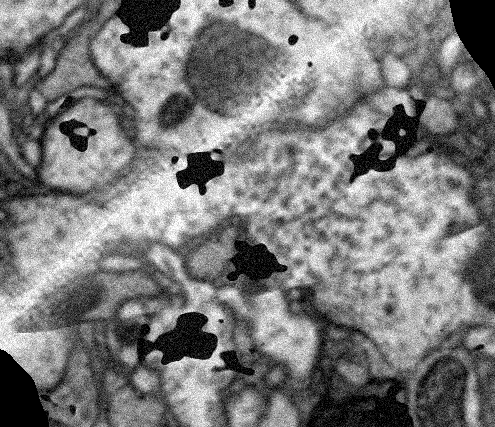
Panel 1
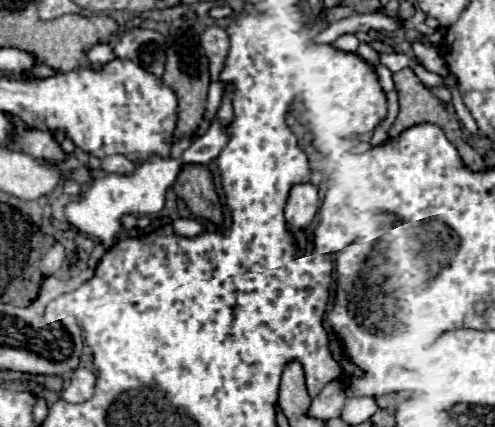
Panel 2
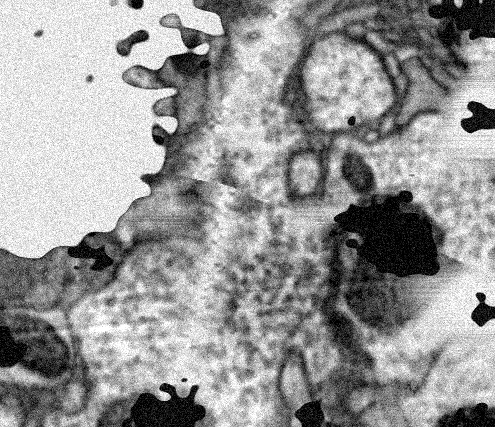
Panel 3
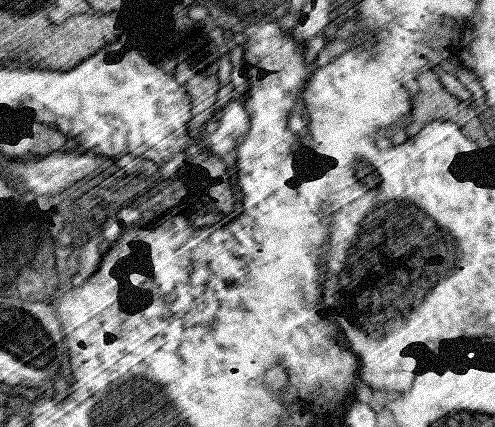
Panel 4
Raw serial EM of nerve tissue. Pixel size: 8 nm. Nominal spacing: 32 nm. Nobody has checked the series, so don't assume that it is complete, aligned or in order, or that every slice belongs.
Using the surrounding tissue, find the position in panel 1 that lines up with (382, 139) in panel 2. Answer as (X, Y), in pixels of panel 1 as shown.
(116, 93)

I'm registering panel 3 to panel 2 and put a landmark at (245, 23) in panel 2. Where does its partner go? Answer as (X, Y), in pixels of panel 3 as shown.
(241, 19)

